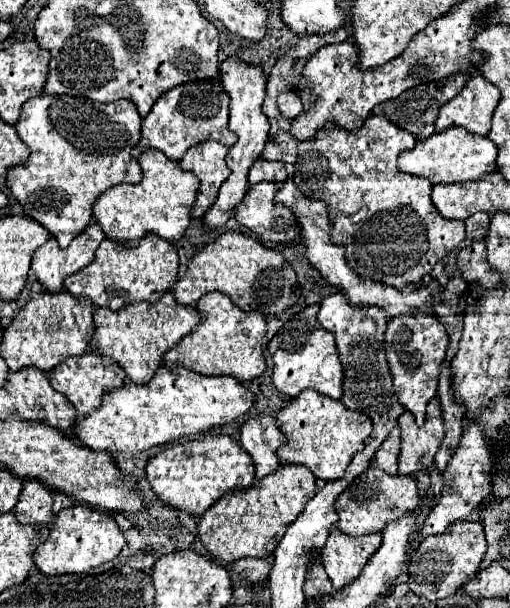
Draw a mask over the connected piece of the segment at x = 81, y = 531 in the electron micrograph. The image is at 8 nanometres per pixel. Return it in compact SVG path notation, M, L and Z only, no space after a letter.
M74 505L56 515L56 521L50 525L50 537L34 551L34 565L42 575L86 573L92 567L112 561L124 545L124 535L112 515L100 513L92 507Z

